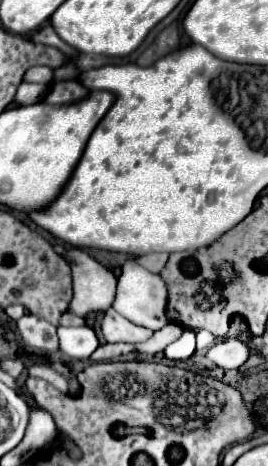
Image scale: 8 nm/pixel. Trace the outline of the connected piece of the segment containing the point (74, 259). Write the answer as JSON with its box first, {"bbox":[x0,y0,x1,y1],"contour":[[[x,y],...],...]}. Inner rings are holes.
{"bbox":[63,248,117,316],"contour":[[[69,248],[63,258],[73,272],[73,300],[69,312],[85,316],[89,312],[105,312],[113,304],[117,278],[81,248]]]}

